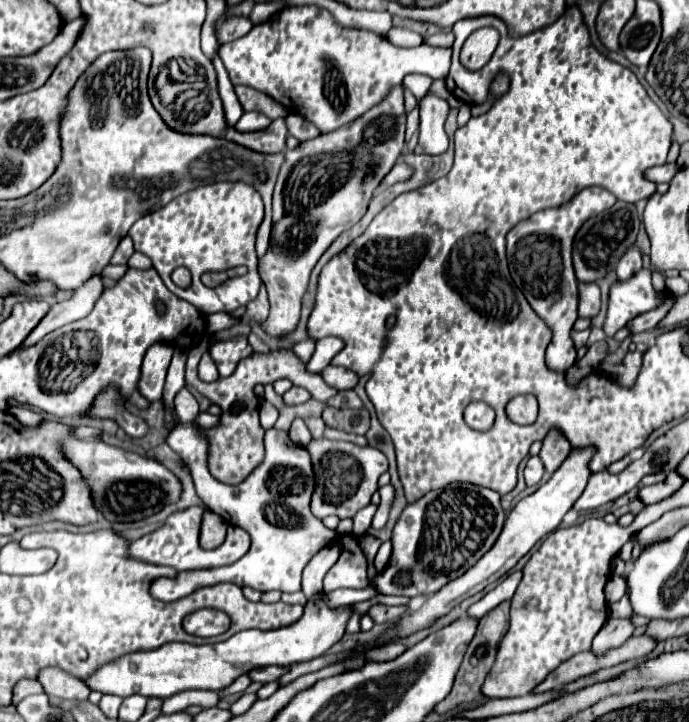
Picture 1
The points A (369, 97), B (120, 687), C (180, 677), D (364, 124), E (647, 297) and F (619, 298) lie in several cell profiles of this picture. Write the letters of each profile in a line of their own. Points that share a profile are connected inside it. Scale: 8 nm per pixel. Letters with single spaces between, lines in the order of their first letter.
A
B C
D
E F

